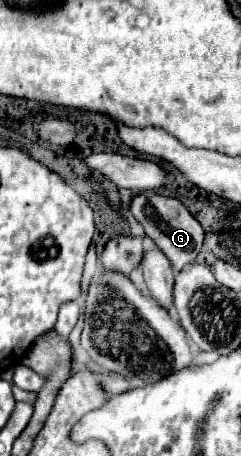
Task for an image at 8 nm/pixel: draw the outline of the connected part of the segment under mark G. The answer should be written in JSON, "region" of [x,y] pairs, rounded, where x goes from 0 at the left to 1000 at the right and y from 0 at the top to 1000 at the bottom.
{"region":[[[552,430],[535,447],[560,482],[602,500],[602,513],[651,535],[651,544],[710,570],[726,592],[751,592],[768,579],[801,575],[842,539],[842,500],[793,474],[793,465],[734,434],[693,430]]]}

